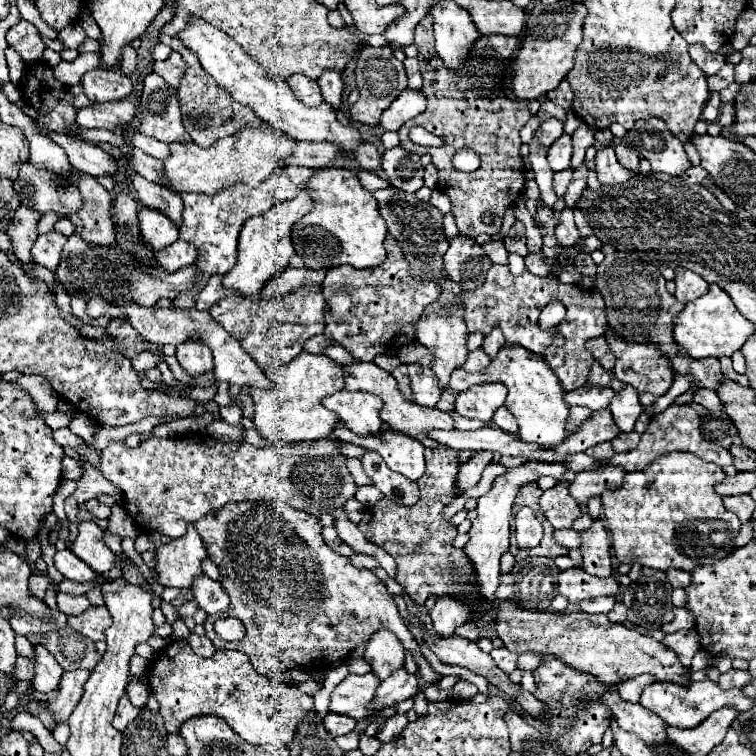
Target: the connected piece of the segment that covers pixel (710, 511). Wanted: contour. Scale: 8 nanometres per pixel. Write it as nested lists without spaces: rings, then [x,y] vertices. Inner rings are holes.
[[[664,454],[660,460],[652,462],[644,472],[630,472],[618,490],[602,494],[602,512],[606,518],[606,528],[612,534],[612,546],[618,562],[638,562],[640,566],[668,570],[694,570],[702,564],[714,564],[728,556],[734,536],[740,532],[740,520],[736,514],[722,506],[722,496],[714,492],[714,486],[722,482],[726,474],[720,466],[700,460],[692,454]]]

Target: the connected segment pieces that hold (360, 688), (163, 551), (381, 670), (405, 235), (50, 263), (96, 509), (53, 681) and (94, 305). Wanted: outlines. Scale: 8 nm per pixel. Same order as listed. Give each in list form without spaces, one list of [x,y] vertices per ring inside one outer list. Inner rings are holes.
[[[368,672],[364,676],[348,674],[330,694],[328,710],[334,714],[350,716],[354,720],[362,720],[366,716],[366,706],[372,702],[374,692],[380,680]]]
[[[188,524],[188,532],[156,550],[158,582],[166,588],[190,588],[192,580],[202,574],[202,560],[206,556],[204,542],[196,528]]]
[[[376,630],[364,650],[364,660],[372,666],[372,672],[380,678],[386,680],[396,668],[404,666],[404,648],[400,640],[386,630]]]
[[[396,188],[376,190],[374,198],[378,202],[378,212],[388,226],[388,232],[398,240],[416,278],[438,278],[442,274],[444,252],[448,250],[448,240],[442,228],[442,214],[432,204],[420,204],[414,194],[400,192]]]
[[[48,232],[48,234],[42,234],[36,238],[34,246],[32,246],[32,254],[34,254],[34,260],[48,268],[48,270],[56,270],[58,268],[58,262],[60,262],[60,252],[64,248],[64,240],[68,240],[62,232]]]
[[[88,500],[88,502],[84,504],[84,508],[86,508],[94,518],[108,518],[108,516],[110,516],[110,508],[104,506],[104,504],[100,504],[98,500]]]
[[[44,646],[34,648],[34,658],[36,658],[36,668],[34,668],[36,680],[32,686],[40,692],[56,690],[60,686],[60,678],[64,674],[60,664],[54,660],[54,656]]]
[[[96,296],[94,301],[89,301],[87,303],[87,313],[92,319],[97,319],[104,315],[112,315],[115,318],[124,321],[127,320],[125,314],[119,308],[115,308],[115,306],[108,304],[102,296]]]

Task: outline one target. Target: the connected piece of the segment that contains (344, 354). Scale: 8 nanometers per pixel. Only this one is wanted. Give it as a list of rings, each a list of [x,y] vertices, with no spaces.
[[[330,344],[330,346],[326,346],[324,350],[322,350],[322,354],[324,356],[328,356],[328,358],[332,358],[332,360],[336,360],[336,362],[340,362],[340,360],[346,360],[346,364],[350,364],[350,362],[354,362],[356,358],[352,358],[350,354],[348,354],[348,350],[344,350],[340,344]]]

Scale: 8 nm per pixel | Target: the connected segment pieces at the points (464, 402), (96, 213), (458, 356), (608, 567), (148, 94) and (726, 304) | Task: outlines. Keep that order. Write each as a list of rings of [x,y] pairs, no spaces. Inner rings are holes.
[[[500,382],[472,386],[458,394],[456,412],[466,418],[478,418],[482,422],[490,422],[494,412],[504,406],[506,388]]]
[[[80,172],[80,194],[84,200],[82,210],[68,216],[76,226],[76,234],[90,244],[114,244],[116,230],[112,224],[110,194],[96,182],[94,176],[88,176],[84,172]]]
[[[440,278],[440,286],[442,286],[442,294],[436,302],[432,302],[424,316],[418,320],[416,324],[416,342],[426,346],[434,360],[432,360],[432,370],[434,374],[438,376],[438,382],[440,382],[440,388],[446,390],[448,386],[448,380],[450,380],[450,374],[456,370],[456,368],[462,368],[464,366],[464,360],[468,358],[468,350],[466,350],[466,338],[468,338],[468,328],[464,324],[464,310],[462,310],[462,304],[460,304],[460,284],[452,282],[452,280],[446,280],[446,278]]]
[[[594,520],[592,528],[580,534],[582,534],[580,544],[582,570],[592,576],[608,578],[612,574],[612,560],[610,560],[610,540],[604,524],[600,520]]]
[[[154,72],[144,78],[138,130],[144,136],[152,136],[166,144],[190,142],[190,136],[182,126],[176,90],[168,88]]]
[[[716,284],[708,286],[708,292],[688,304],[684,310],[672,320],[674,340],[680,344],[692,358],[706,358],[706,356],[732,356],[736,350],[744,346],[744,342],[752,336],[754,324],[746,320],[734,306],[732,298],[720,290]]]

